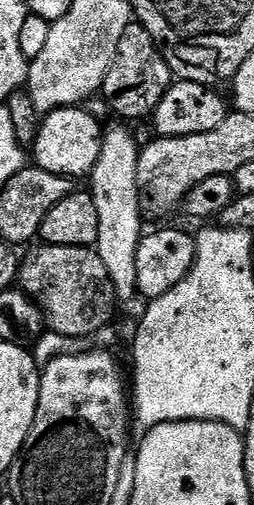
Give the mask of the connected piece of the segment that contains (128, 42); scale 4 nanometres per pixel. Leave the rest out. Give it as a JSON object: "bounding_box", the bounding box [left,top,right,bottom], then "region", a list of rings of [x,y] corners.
{"bounding_box":[102,24,173,119],"region":[[[133,24],[126,28],[126,32],[122,32],[122,40],[118,40],[116,55],[104,77],[102,98],[108,101],[109,108],[120,117],[117,119],[147,119],[173,81],[172,69],[160,55],[160,48],[150,36],[150,32],[146,32],[142,25]]]}

